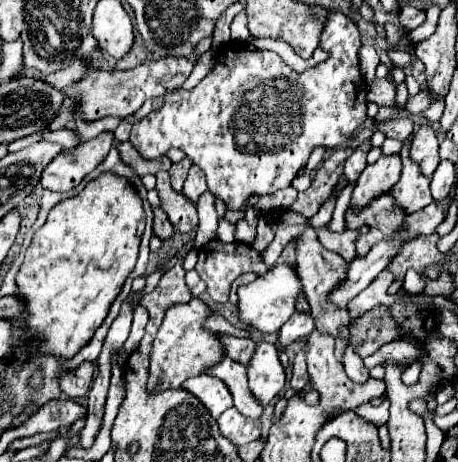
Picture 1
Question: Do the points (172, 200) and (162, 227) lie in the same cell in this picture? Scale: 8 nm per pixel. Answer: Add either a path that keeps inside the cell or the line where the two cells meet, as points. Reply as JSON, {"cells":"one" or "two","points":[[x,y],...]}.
{"cells":"two","points":[[160,206],[165,211],[166,217],[169,217],[171,224],[174,226],[174,231]]}

